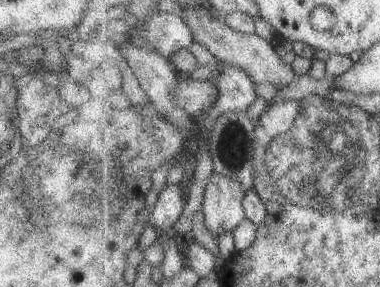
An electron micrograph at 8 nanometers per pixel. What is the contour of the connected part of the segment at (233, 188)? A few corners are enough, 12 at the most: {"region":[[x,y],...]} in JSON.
{"region":[[217,174],[207,186],[205,226],[220,236],[246,220],[248,190]]}

